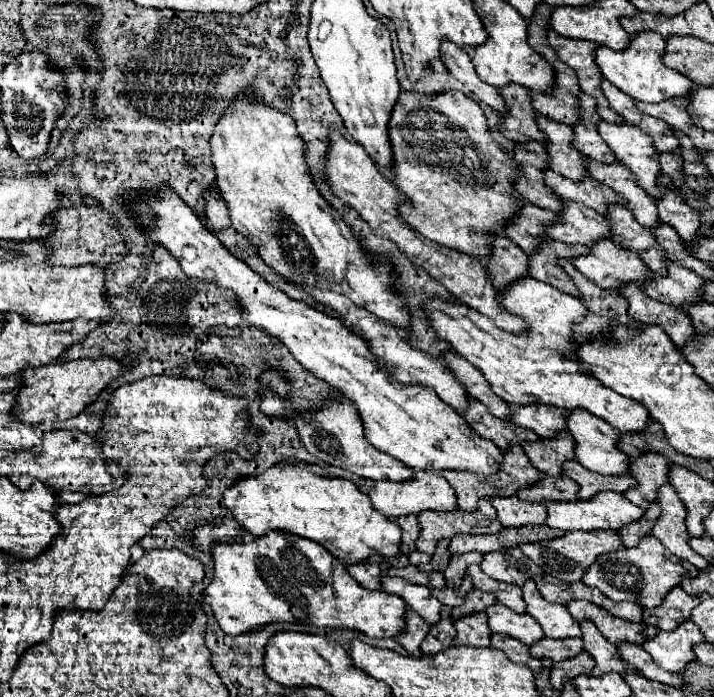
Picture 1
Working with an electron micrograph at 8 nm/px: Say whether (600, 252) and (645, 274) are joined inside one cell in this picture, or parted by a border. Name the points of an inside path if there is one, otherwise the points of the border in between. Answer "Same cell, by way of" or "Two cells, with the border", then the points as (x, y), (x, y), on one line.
Same cell, by way of (623, 265)

